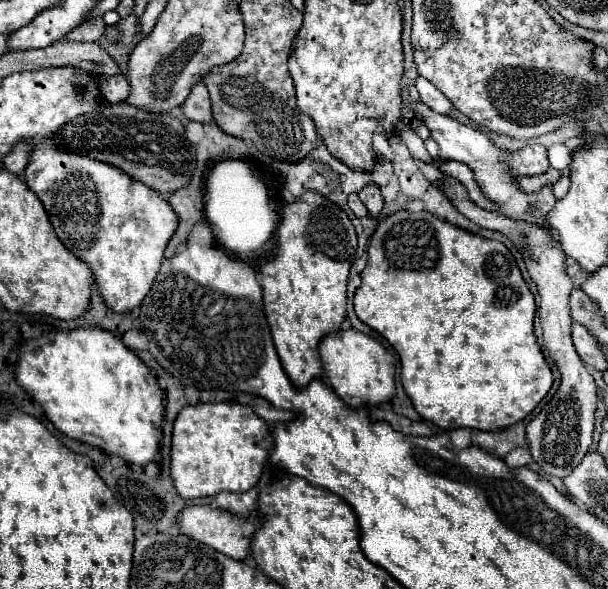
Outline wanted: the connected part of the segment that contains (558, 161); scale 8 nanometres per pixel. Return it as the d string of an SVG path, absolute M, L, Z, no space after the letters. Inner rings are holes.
M554 144L548 148L548 158L550 158L552 168L566 170L570 166L570 156L572 156L572 150L566 148L564 144Z

